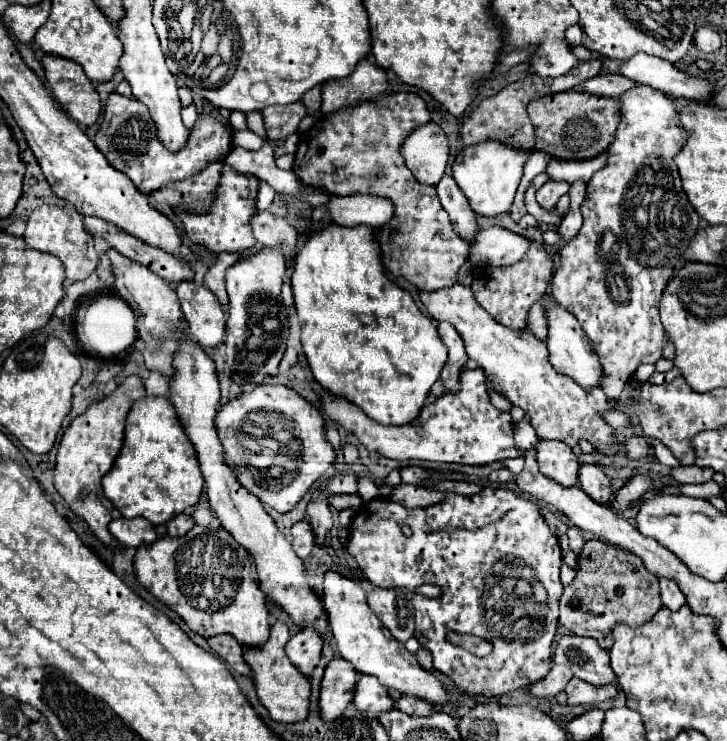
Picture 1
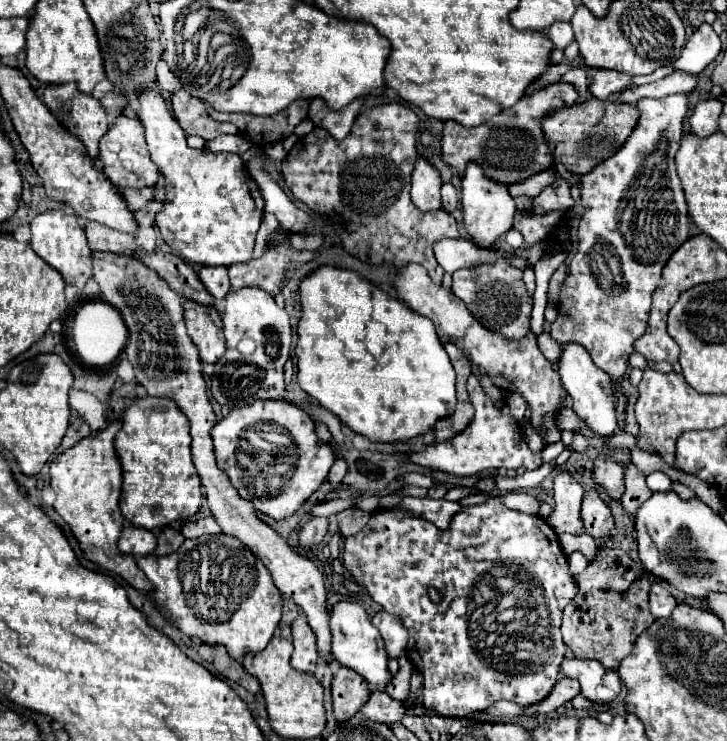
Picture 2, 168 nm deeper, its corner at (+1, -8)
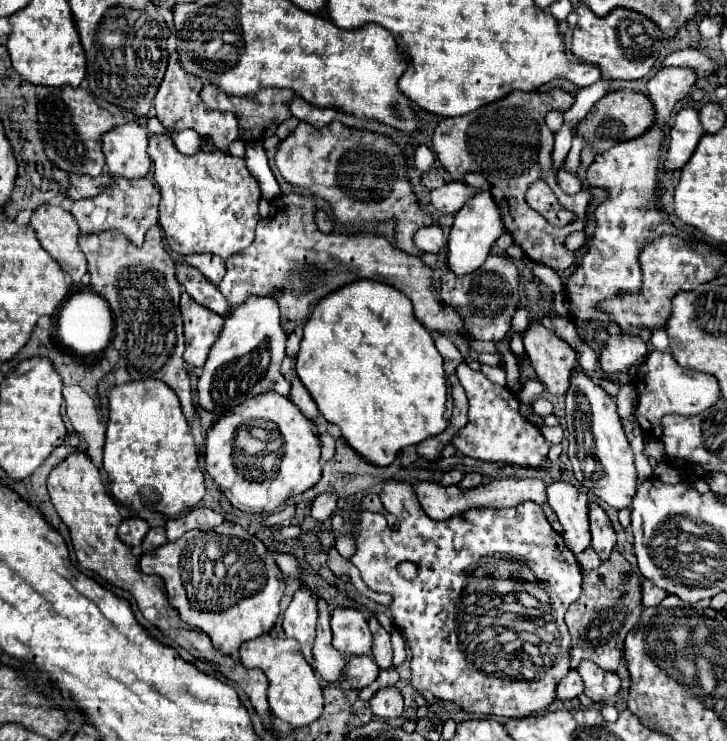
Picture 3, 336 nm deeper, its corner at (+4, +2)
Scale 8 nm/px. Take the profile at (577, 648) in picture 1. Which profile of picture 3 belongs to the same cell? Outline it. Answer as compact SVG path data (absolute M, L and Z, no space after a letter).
M583 660L575 670L581 674L585 682L585 694L593 702L601 702L615 696L621 686L621 678L615 672L607 672L591 660Z

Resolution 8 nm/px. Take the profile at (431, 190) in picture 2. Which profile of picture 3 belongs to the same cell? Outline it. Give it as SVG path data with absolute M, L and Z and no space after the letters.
M451 181L441 188L431 190L431 204L441 212L455 214L469 200L469 196L473 196L473 192L475 188L463 181Z

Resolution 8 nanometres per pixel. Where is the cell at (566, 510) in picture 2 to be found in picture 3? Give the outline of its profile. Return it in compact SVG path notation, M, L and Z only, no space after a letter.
M553 482L547 486L547 504L563 526L563 540L573 554L583 552L591 544L587 520L587 494L569 482Z

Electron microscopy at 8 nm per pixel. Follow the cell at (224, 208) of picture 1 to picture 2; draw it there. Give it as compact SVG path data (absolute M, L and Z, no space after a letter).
M158 84L138 94L138 116L146 128L152 162L164 174L166 200L164 210L156 216L164 242L190 264L228 268L236 262L248 262L264 214L264 200L256 182L238 154L212 154L206 148L188 148L184 130L156 88Z

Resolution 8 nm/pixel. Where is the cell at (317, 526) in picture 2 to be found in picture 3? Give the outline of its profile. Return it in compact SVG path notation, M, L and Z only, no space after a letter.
M321 494L311 504L311 518L315 522L325 522L325 520L331 518L335 506L337 506L337 496L333 496L333 494Z

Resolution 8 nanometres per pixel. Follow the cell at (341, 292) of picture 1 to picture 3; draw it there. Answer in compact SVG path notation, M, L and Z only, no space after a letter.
M359 279L345 284L313 306L303 326L295 372L317 402L319 412L331 424L337 424L347 444L373 464L387 466L405 446L443 432L454 407L449 402L443 356L437 352L431 332L419 324L413 304L403 292L375 280Z

